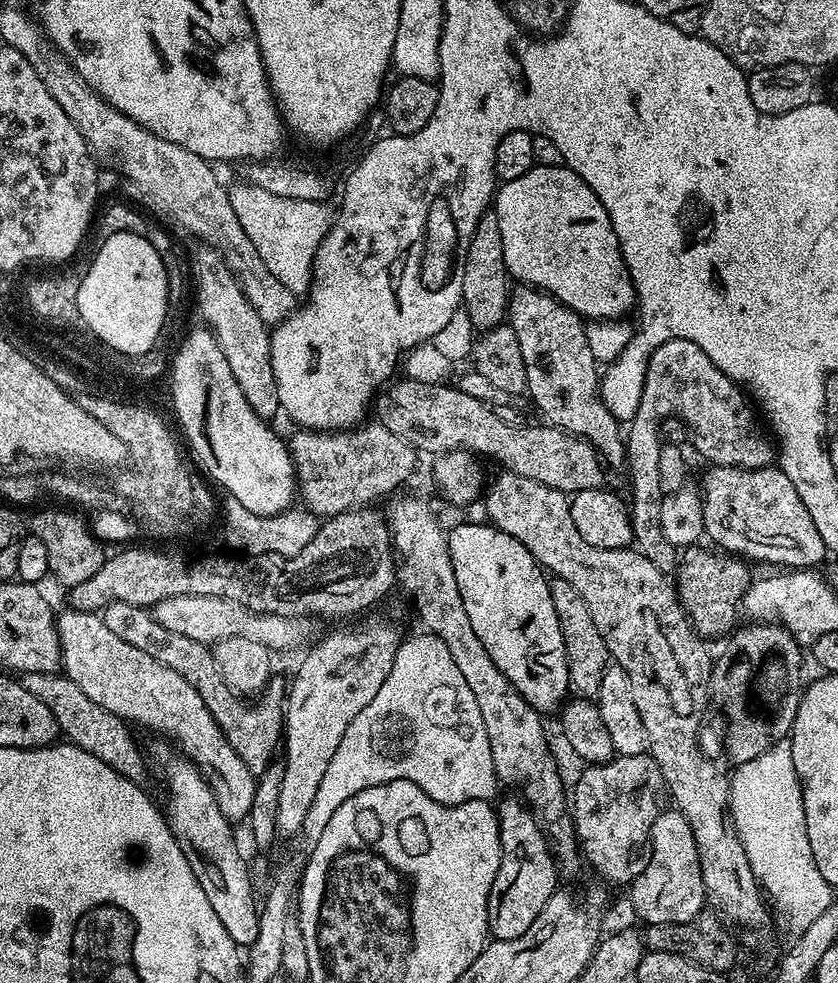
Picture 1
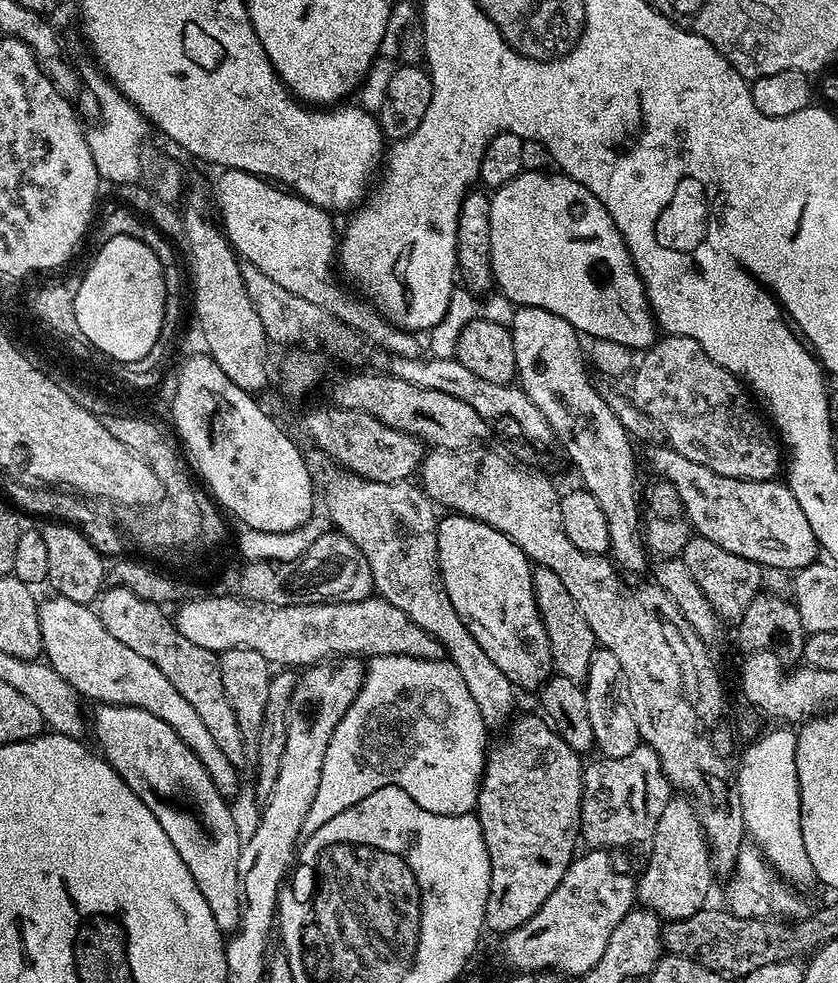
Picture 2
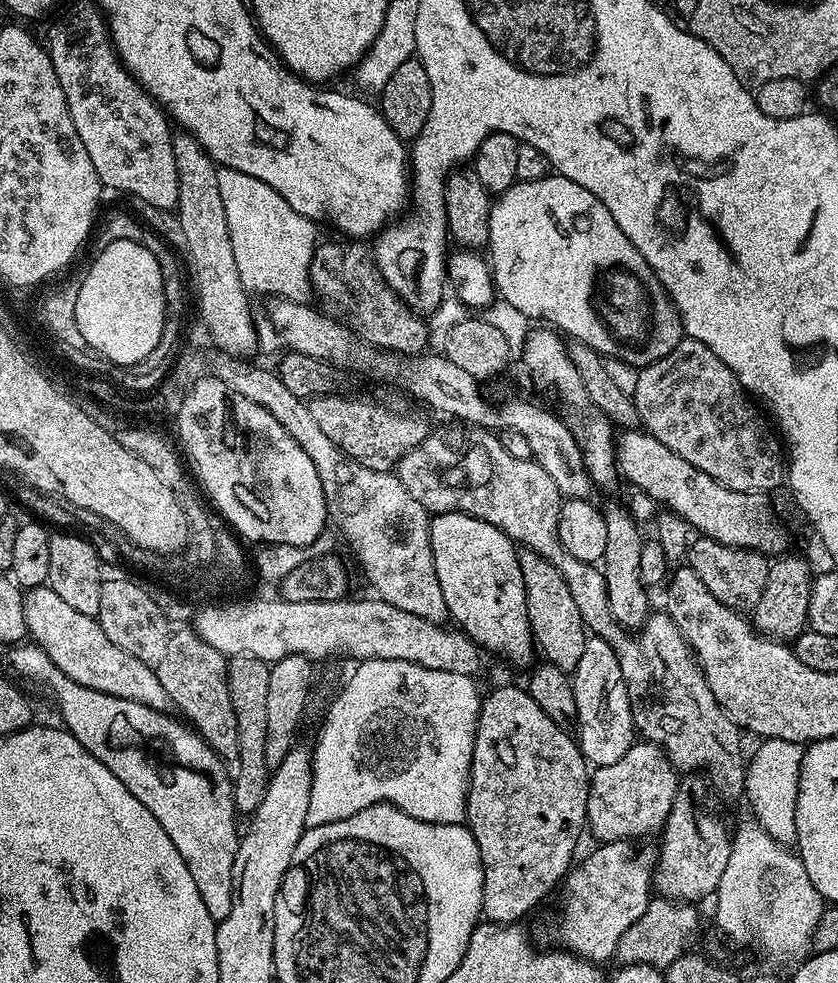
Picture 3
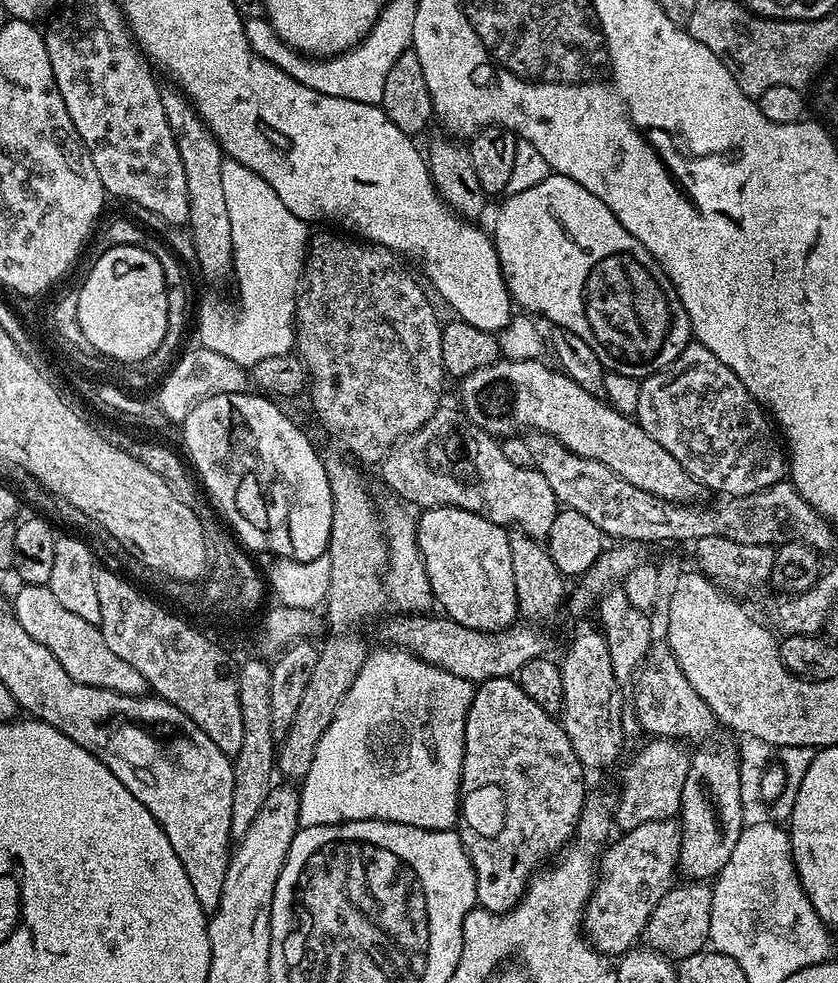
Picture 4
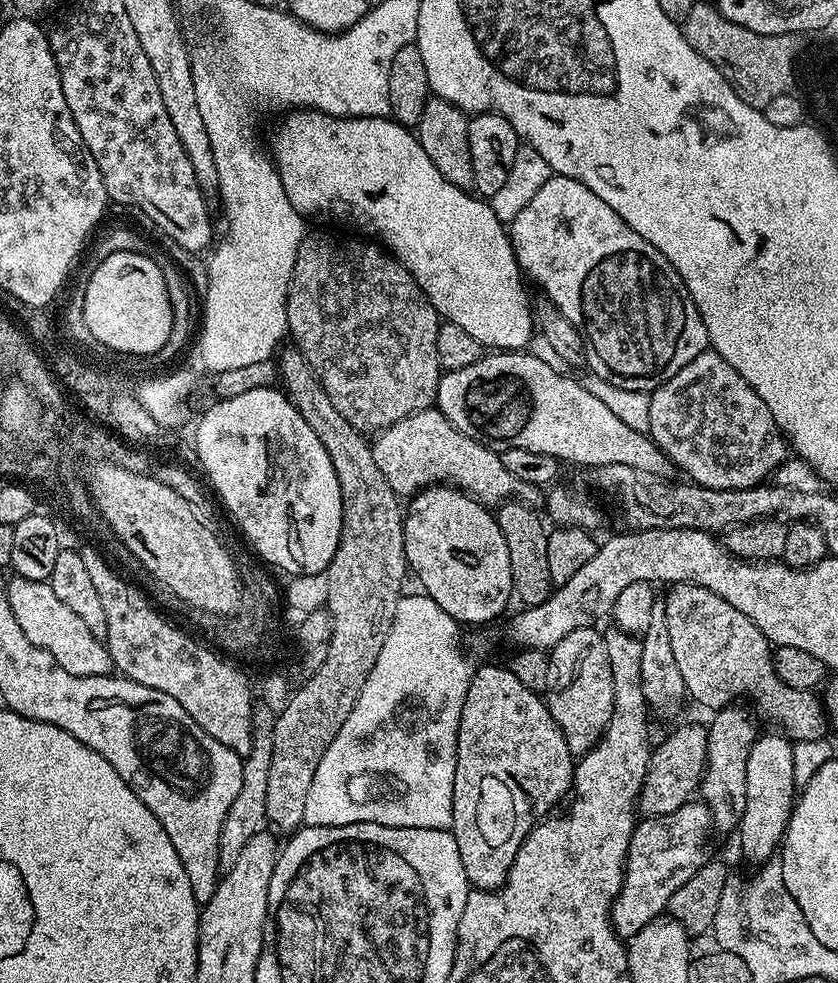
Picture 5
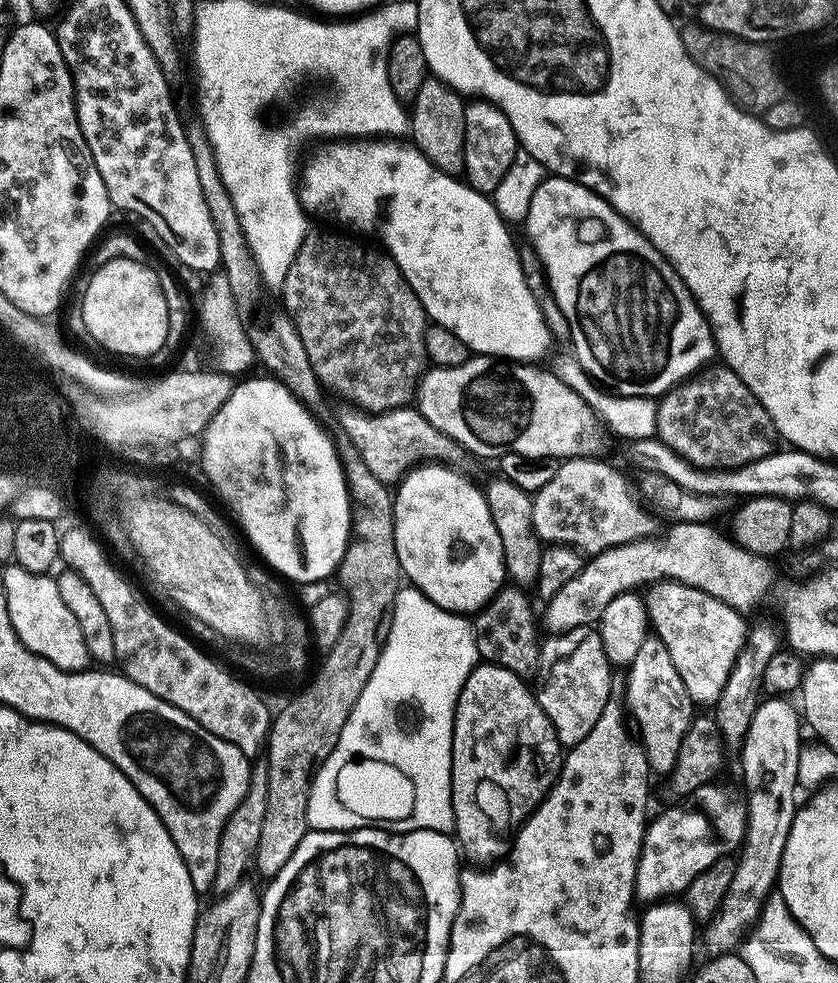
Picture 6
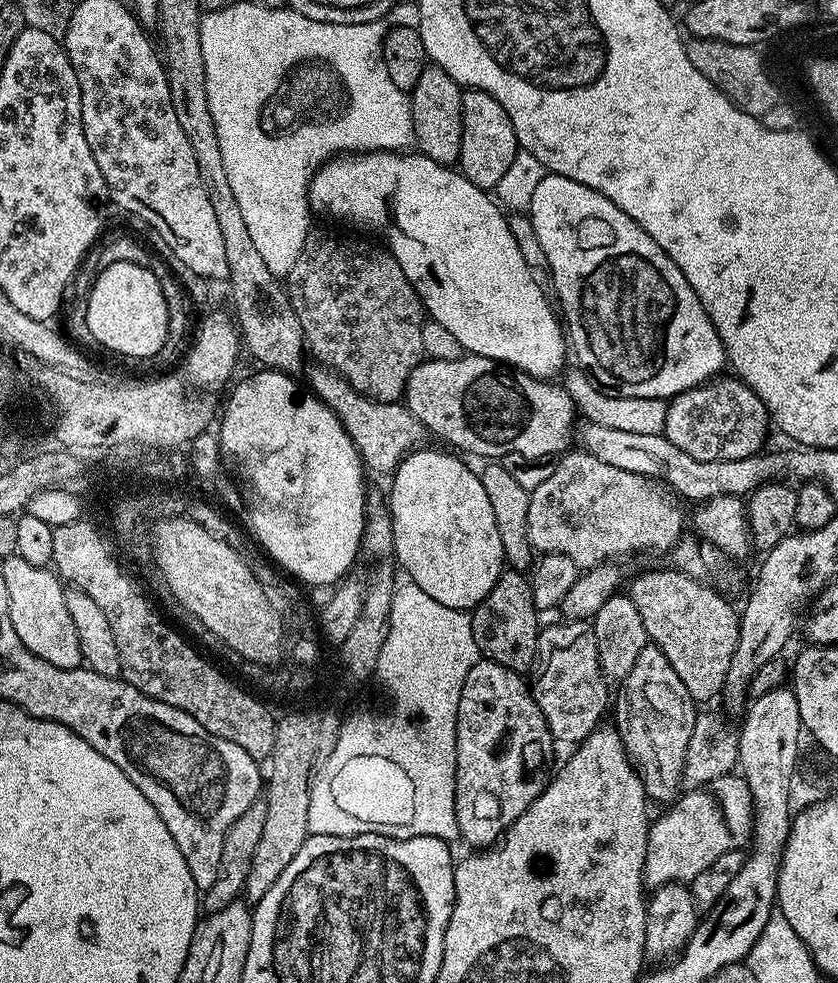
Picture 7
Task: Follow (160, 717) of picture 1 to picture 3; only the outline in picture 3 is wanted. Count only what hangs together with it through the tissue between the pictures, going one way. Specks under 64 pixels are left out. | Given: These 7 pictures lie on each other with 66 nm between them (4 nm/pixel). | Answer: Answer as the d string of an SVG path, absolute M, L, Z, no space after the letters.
M47 586L31 589L24 598L24 621L28 627L28 636L42 649L74 682L82 686L90 686L90 690L98 690L102 694L110 694L118 698L126 698L130 702L142 702L142 706L150 706L159 712L168 712L170 701L162 682L143 662L138 662L134 654L126 654L119 646L114 646L110 638L102 630L100 621L78 614L54 594L54 590Z

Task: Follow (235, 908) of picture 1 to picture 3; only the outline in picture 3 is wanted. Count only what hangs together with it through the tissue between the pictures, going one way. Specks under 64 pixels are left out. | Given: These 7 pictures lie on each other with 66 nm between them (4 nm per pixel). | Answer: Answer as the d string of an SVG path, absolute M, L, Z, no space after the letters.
M21 642L11 649L8 660L12 668L20 676L29 676L36 684L41 684L52 695L54 703L60 707L59 723L70 735L87 750L89 756L98 758L102 766L110 770L158 818L162 830L170 837L170 842L182 854L182 862L186 862L186 870L190 870L190 878L194 878L194 886L198 886L198 895L210 913L210 918L217 922L227 918L232 905L232 879L234 878L234 858L238 854L241 833L236 832L236 803L232 801L232 781L225 761L217 756L216 751L200 737L183 719L168 712L159 712L150 706L142 706L142 702L130 702L126 698L118 698L110 694L102 694L98 690L90 690L90 686L82 686L74 682L34 642Z

